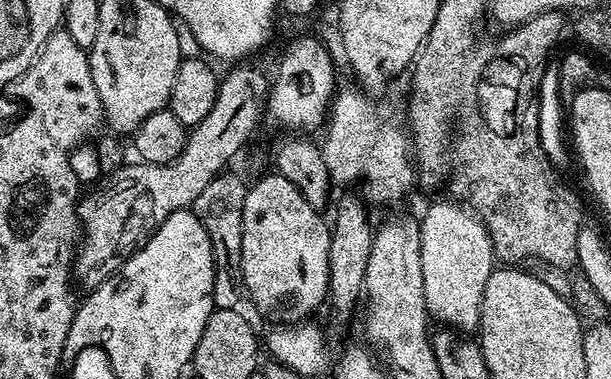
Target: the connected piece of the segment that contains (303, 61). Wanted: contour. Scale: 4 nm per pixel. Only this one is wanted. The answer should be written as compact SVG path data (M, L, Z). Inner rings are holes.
M297 39L281 55L277 72L272 72L267 96L267 115L279 126L293 133L313 133L327 119L327 108L333 101L333 59L317 39Z

